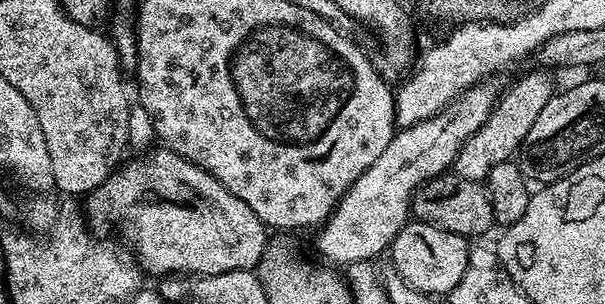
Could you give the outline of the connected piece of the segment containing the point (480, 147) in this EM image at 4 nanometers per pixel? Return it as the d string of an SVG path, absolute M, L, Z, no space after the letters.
M549 71L526 72L507 92L499 95L498 103L494 105L492 114L464 142L464 146L458 151L458 156L452 165L453 171L459 176L469 180L485 181L486 175L492 170L492 166L500 166L500 162L511 159L521 148L528 130L532 130L532 122L540 115L540 110L548 106L548 102L556 95L554 80Z

